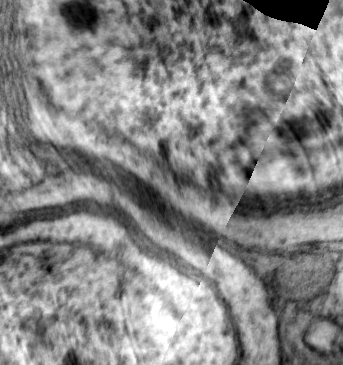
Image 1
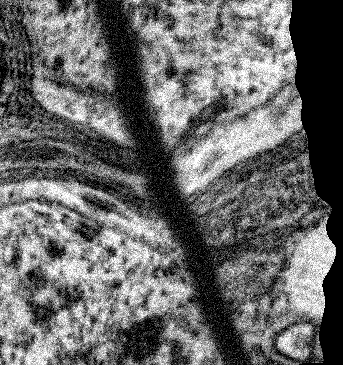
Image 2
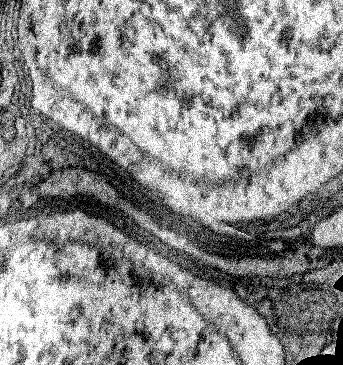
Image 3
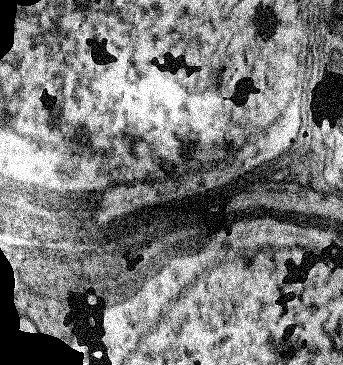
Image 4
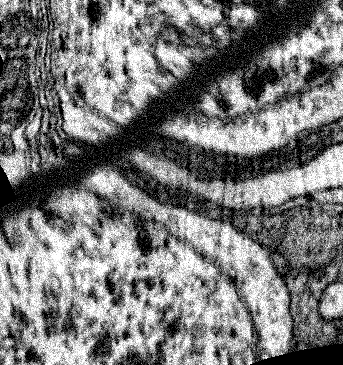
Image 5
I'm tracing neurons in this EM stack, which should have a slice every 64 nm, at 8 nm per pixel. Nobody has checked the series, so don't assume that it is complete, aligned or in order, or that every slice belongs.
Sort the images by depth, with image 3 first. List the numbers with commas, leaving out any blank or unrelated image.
3, 5, 1, 4, 2

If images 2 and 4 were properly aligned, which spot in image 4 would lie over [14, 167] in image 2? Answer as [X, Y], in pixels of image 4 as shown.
[310, 212]

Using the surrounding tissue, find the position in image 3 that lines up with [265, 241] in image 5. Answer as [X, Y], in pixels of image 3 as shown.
[265, 309]

